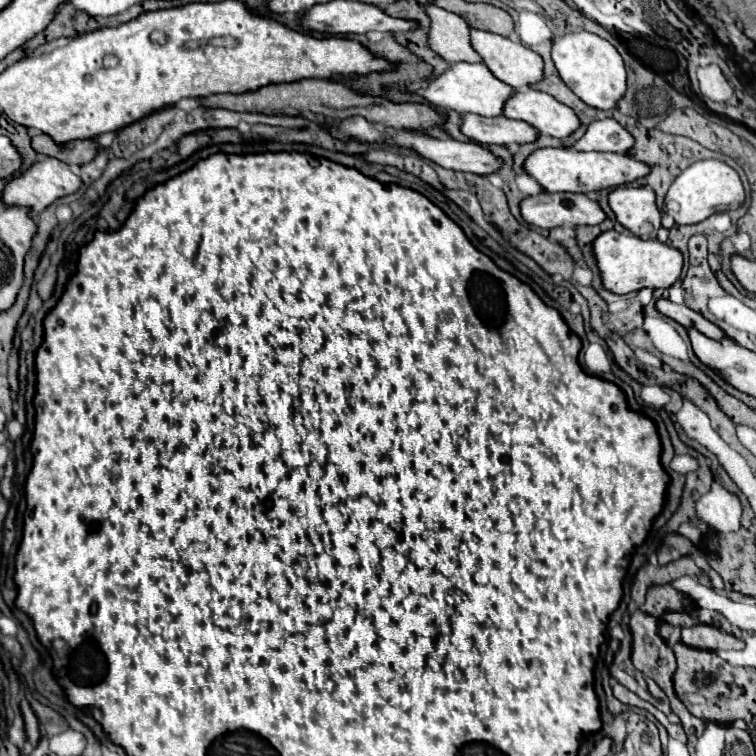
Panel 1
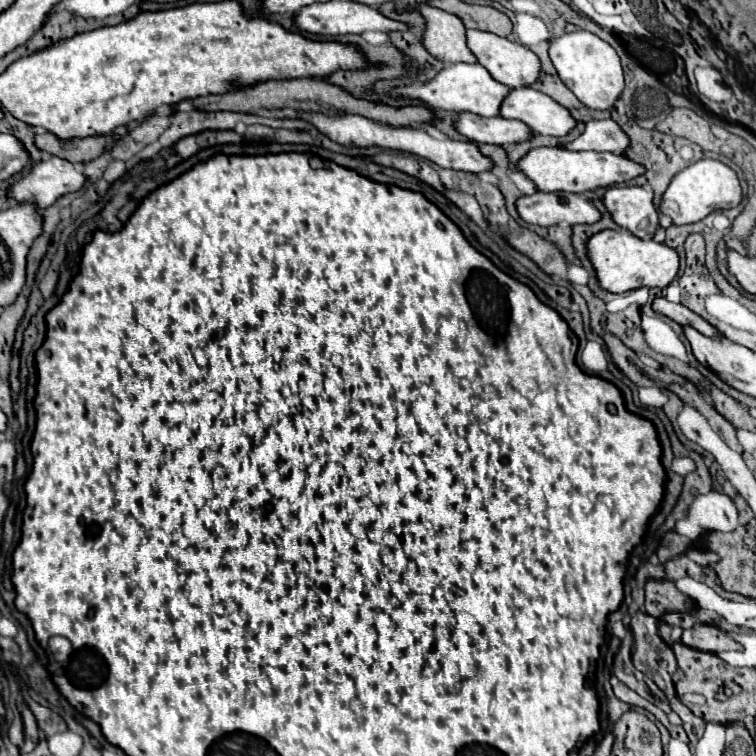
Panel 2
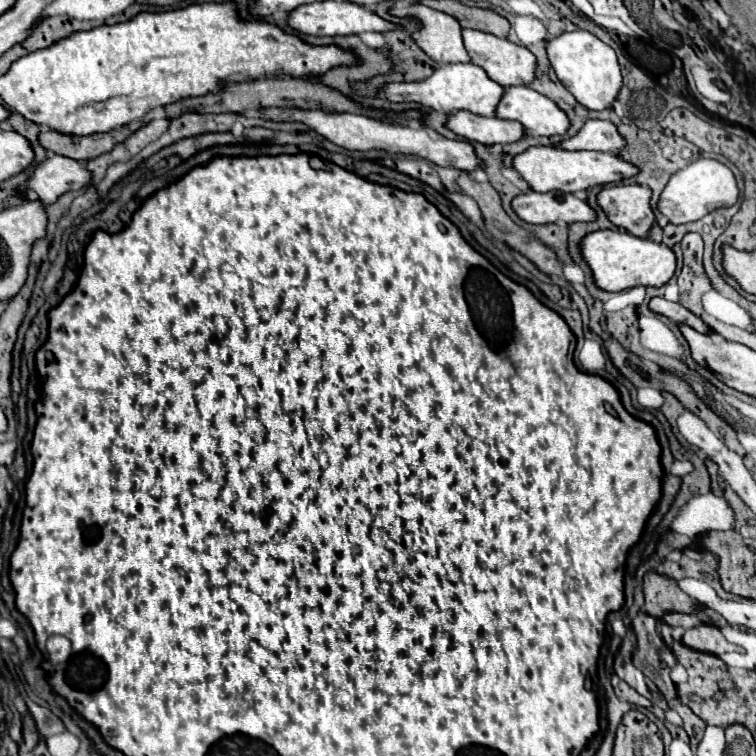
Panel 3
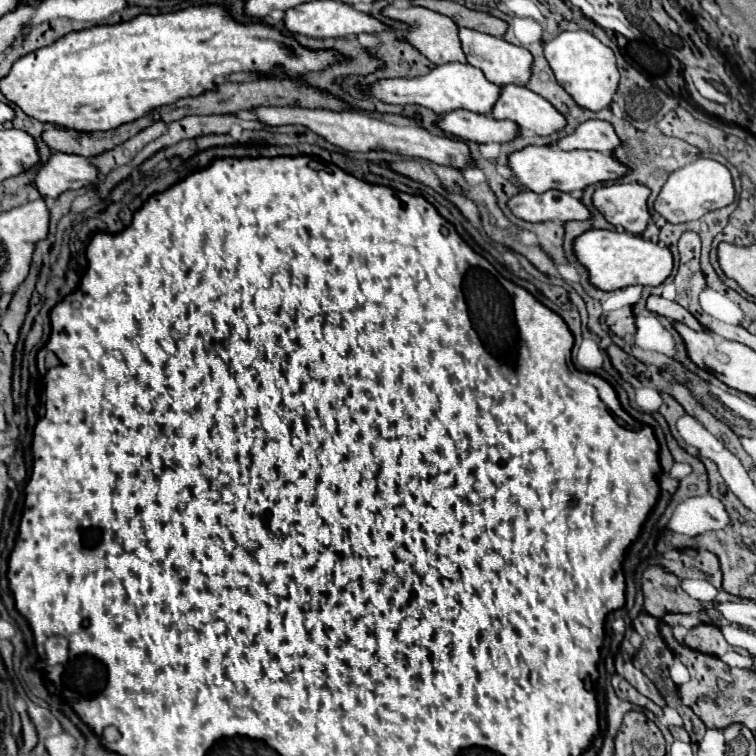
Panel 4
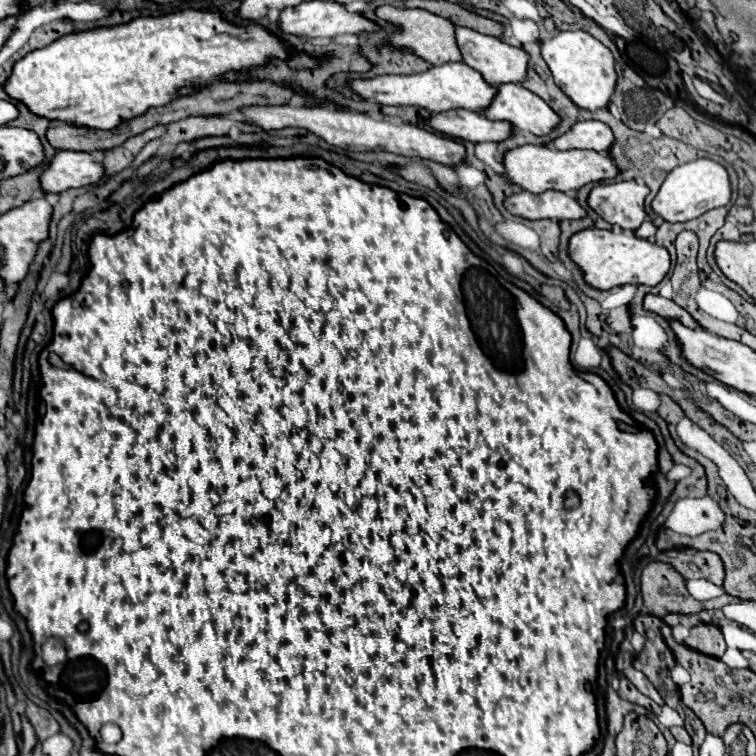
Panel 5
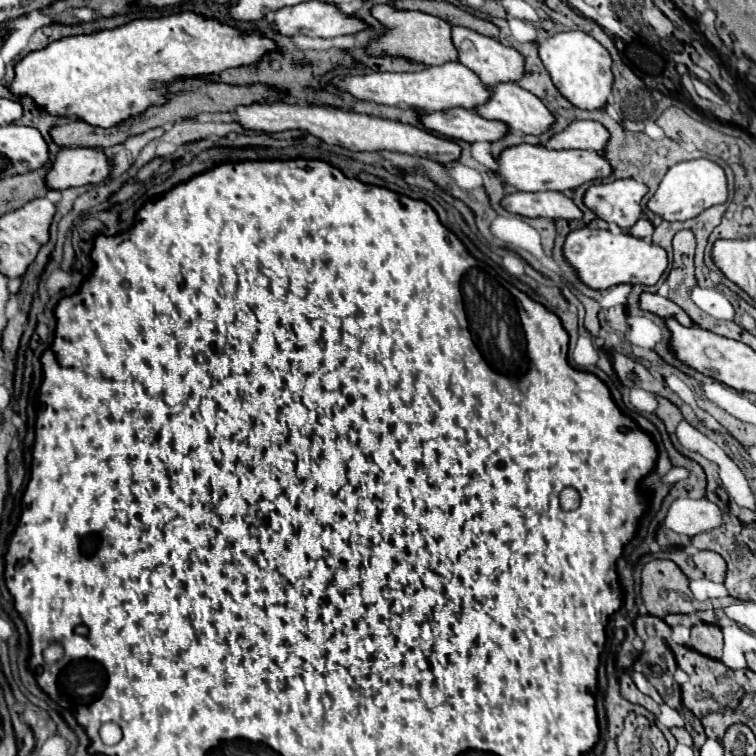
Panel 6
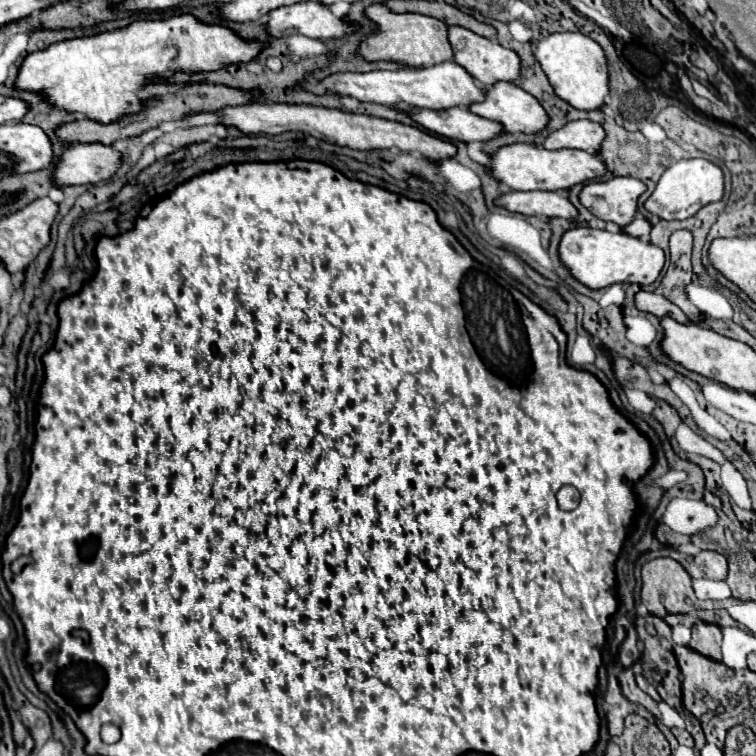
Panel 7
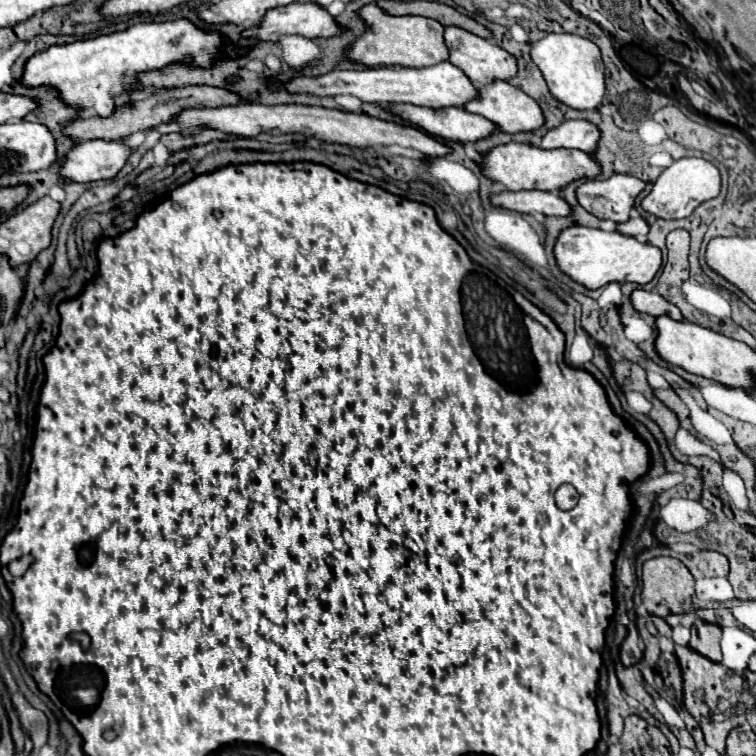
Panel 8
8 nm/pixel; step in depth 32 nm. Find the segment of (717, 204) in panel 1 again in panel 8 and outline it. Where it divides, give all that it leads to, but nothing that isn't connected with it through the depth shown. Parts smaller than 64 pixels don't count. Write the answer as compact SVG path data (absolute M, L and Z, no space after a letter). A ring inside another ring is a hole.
M680 158L676 162L672 162L660 176L658 180L652 184L650 194L640 202L640 206L664 220L674 220L674 218L686 218L694 212L694 208L704 202L710 200L714 196L718 196L720 192L720 172L714 164L710 164L704 158Z

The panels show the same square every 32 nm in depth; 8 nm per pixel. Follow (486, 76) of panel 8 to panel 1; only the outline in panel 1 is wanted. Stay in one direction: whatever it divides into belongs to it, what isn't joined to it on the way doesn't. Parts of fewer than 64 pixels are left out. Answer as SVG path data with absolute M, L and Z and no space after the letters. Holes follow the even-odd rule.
M472 30L470 32L470 46L474 48L474 52L482 58L482 64L488 66L488 70L502 80L504 84L512 86L512 88L520 88L520 86L532 86L536 82L540 82L540 76L544 74L544 64L540 60L540 56L536 52L532 52L530 48L526 48L524 44L504 38L504 36L496 36L492 32L484 32L484 30Z

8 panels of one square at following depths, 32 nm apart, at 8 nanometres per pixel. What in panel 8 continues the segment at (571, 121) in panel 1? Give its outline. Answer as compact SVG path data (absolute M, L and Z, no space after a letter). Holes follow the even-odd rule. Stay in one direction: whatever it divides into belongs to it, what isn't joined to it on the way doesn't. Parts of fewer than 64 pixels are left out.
M494 80L492 84L482 86L478 90L478 96L464 104L464 110L488 118L492 124L496 124L498 130L508 132L508 134L532 132L544 124L544 116L540 112L540 106L530 96L524 96L524 92L520 92L520 88L516 88L504 80Z

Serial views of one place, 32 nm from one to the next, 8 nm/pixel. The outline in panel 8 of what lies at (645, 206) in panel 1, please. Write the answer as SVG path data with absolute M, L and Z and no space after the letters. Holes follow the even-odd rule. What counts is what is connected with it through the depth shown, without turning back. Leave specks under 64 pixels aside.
M612 174L606 180L586 180L576 188L578 204L594 214L596 218L608 218L614 222L624 222L630 218L634 198L644 190L644 182L632 174Z

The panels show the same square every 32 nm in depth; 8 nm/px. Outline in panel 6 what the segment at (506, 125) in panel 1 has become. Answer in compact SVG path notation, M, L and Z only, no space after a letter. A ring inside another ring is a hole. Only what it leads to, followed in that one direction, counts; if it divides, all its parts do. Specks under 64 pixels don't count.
M450 108L442 112L424 112L418 116L426 130L440 136L464 142L494 142L500 140L508 130L504 124L494 120L484 120L476 112L466 108Z

